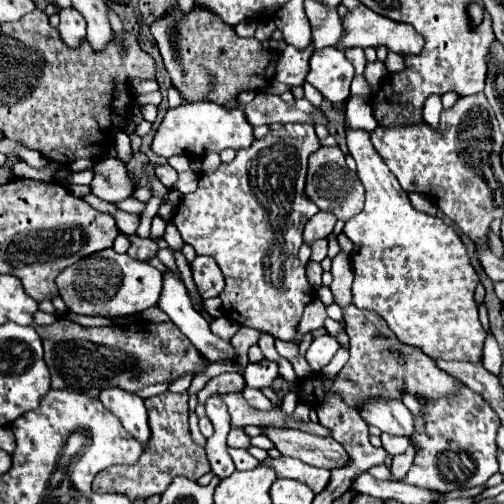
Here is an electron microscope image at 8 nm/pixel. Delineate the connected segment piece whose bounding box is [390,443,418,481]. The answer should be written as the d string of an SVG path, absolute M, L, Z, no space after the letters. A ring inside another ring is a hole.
M410 443L410 447L408 447L404 453L396 455L396 457L392 459L390 471L392 471L392 479L394 479L394 481L400 481L400 479L404 477L404 473L408 473L408 469L410 469L414 457L416 457L416 451L418 451L416 445Z

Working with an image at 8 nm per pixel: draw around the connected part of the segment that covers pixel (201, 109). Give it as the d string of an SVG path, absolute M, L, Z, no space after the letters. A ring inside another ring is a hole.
M240 93L232 109L216 105L212 101L184 103L176 109L168 109L154 135L152 151L166 159L172 155L188 155L188 157L204 159L204 155L210 151L222 153L224 149L234 149L234 151L248 149L254 143L254 127L248 123L244 115L244 107L252 101L252 97L254 93Z

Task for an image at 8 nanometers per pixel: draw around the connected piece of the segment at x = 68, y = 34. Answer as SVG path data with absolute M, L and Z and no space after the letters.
M72 7L62 9L58 15L60 15L60 25L58 25L60 35L64 37L64 41L68 45L78 45L86 37L86 21L84 21L84 17Z

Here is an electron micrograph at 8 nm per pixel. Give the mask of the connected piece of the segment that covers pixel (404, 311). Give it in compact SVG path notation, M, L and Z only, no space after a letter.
M354 129L346 133L346 141L348 141L348 151L354 157L356 165L358 165L358 177L362 181L362 185L366 187L366 205L364 209L352 217L346 225L344 225L344 233L348 235L348 239L354 243L354 249L350 253L350 261L352 261L352 271L354 271L354 283L352 283L352 303L358 309L366 309L366 311L374 311L380 317L386 319L386 323L390 325L390 329L396 333L396 337L408 345L414 345L418 349L422 349L426 355L430 355L432 359L444 359L444 361L470 361L470 363L482 363L482 355L484 355L484 339L486 339L486 331L478 319L478 307L474 301L474 289L478 285L478 275L474 271L474 267L470 265L470 257L466 253L466 247L462 245L458 233L446 225L440 217L432 217L428 213L416 211L410 201L408 201L408 193L404 189L400 189L400 183L396 181L396 177L390 173L390 169L386 167L386 163L380 159L380 155L374 151L372 143L370 143L370 135L362 129Z

